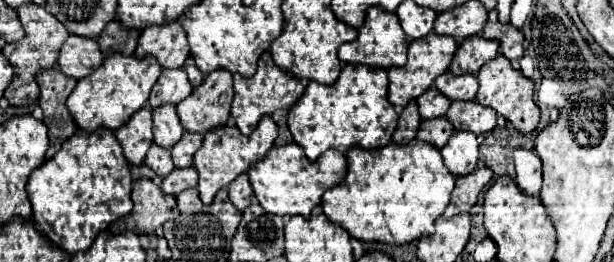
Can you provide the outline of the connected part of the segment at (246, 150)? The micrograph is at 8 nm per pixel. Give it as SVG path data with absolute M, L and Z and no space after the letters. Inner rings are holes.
M263 116L255 128L253 134L249 136L243 136L239 132L237 126L231 126L231 124L225 124L221 128L213 128L209 130L205 136L203 136L203 144L201 148L195 152L193 156L193 166L197 168L199 172L199 184L197 184L197 190L199 190L199 196L201 196L201 202L203 204L211 204L213 202L213 196L217 194L219 188L227 186L231 180L235 180L235 176L247 172L247 168L259 160L259 156L263 158L273 142L277 138L277 124L273 122L271 116Z

